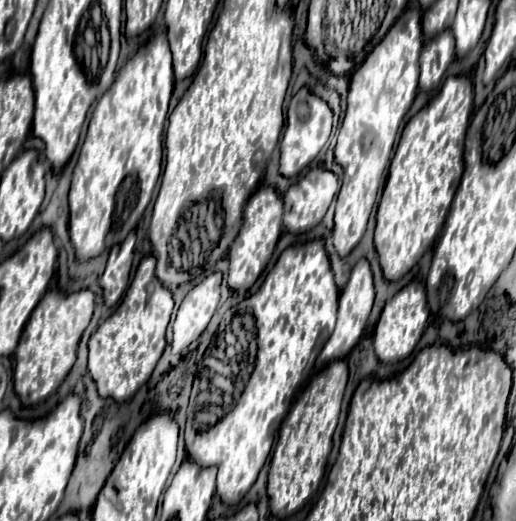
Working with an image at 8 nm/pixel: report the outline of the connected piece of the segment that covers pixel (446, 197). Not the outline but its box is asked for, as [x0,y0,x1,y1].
[374,76,470,280]

